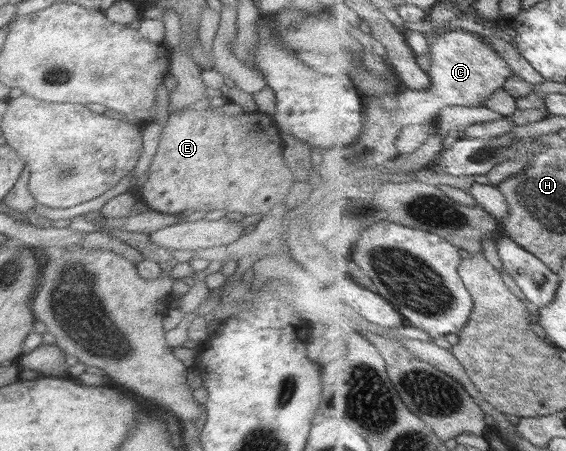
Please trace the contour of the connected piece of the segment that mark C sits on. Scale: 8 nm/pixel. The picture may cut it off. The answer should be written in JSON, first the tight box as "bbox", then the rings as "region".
{"bbox":[389,30,515,129],"region":[[[449,30],[438,37],[432,49],[433,66],[430,76],[433,86],[427,93],[406,88],[397,95],[397,108],[389,110],[393,122],[397,122],[403,129],[413,125],[429,124],[439,118],[442,109],[451,105],[483,106],[485,101],[489,101],[499,89],[506,86],[507,79],[515,75],[515,70],[511,68],[507,58],[472,32]]]}

